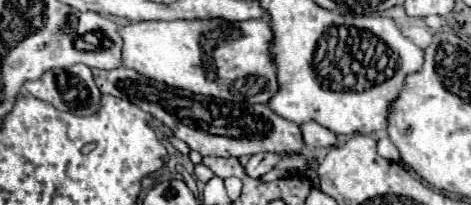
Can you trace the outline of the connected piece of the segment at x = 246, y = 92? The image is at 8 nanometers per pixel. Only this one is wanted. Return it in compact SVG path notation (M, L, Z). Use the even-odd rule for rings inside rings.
M222 19L210 21L140 21L130 23L120 29L124 37L124 67L136 69L140 75L166 83L170 87L188 89L198 95L212 95L236 103L268 103L272 95L278 93L278 75L276 63L272 57L272 43L274 31L268 21L264 19L250 19L240 23L228 23Z

